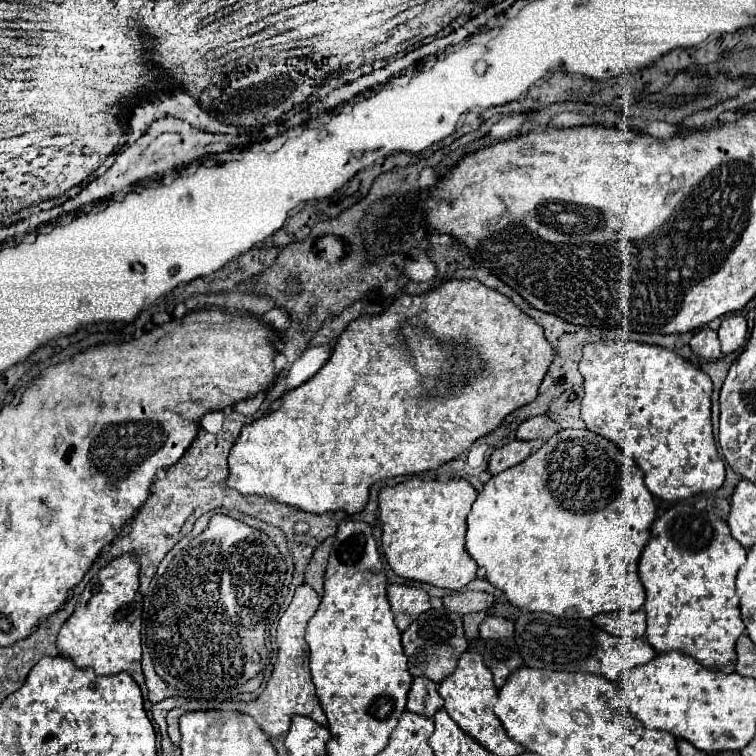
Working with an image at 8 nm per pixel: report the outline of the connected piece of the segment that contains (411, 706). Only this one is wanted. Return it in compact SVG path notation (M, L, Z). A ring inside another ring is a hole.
M414 678L412 688L408 692L406 708L426 718L434 718L434 714L442 708L444 700L438 694L438 684L426 678Z

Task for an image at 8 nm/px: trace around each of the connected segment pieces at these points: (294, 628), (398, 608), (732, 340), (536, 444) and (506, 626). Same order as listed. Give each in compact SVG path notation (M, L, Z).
M302 584L296 588L294 598L288 606L288 610L284 612L284 616L280 618L278 624L278 658L272 670L272 676L264 688L264 692L254 700L254 702L228 702L230 710L238 710L242 714L252 716L258 726L268 734L268 736L282 736L288 732L288 726L292 722L292 716L300 714L300 716L310 716L314 722L326 726L326 714L316 698L316 688L312 684L310 678L310 668L308 668L308 644L304 640L304 630L308 620L314 616L314 612L320 606L320 596L308 586Z
M404 584L388 586L388 602L396 616L398 630L406 630L422 612L430 608L430 596L422 588Z
M726 314L718 328L722 352L732 354L734 350L738 350L746 342L746 334L748 334L746 318L742 314Z
M514 440L498 450L494 450L494 454L490 456L488 462L488 472L490 474L500 474L502 470L508 470L516 464L520 464L522 460L526 460L530 454L534 454L536 450L540 450L544 442L542 440L530 440L530 442L522 442L522 440Z
M488 616L480 624L480 636L482 638L506 638L514 634L514 624L500 616Z

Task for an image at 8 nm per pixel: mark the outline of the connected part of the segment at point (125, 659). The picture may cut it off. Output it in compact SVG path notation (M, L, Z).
M122 554L110 560L82 590L74 614L60 628L56 646L62 656L70 658L76 668L92 668L96 674L110 676L128 672L140 688L144 688L144 676L140 668L140 614L142 594L138 592L140 562L136 554Z

